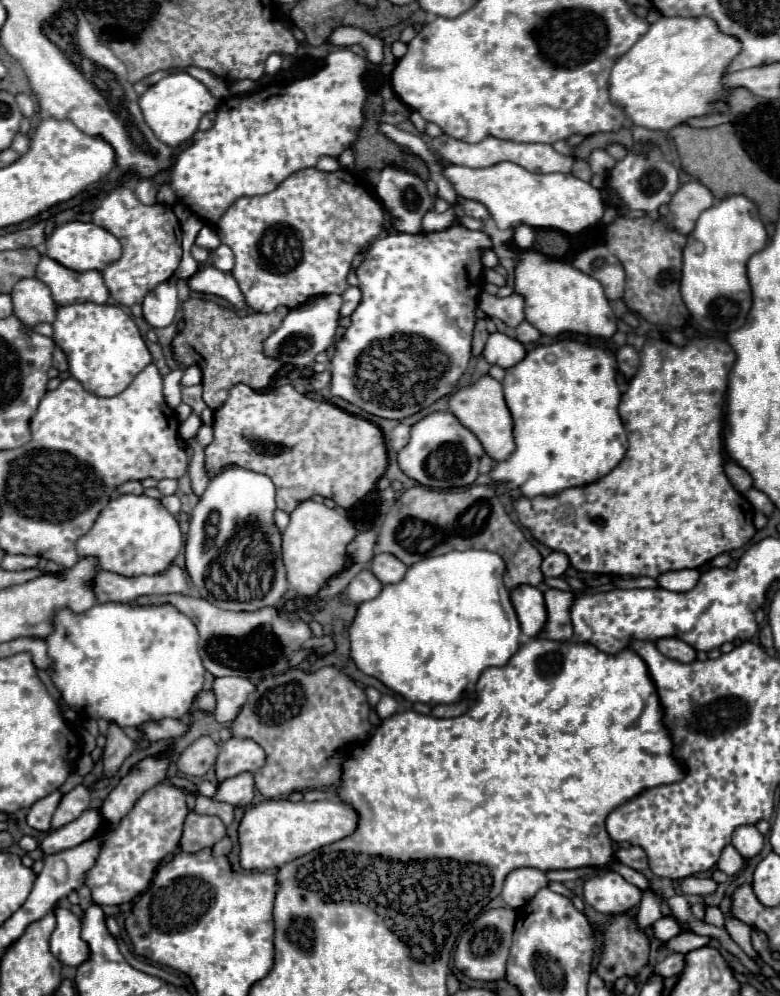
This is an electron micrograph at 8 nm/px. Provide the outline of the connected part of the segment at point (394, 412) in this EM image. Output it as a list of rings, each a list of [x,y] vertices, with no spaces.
[[[461,225],[437,233],[401,233],[375,239],[365,253],[365,261],[357,267],[363,299],[331,357],[331,393],[371,415],[399,421],[449,395],[471,361],[475,309],[483,291],[479,261],[479,249],[483,247],[491,247],[489,237]]]

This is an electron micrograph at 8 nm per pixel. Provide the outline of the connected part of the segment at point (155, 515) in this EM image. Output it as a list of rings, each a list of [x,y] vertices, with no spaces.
[[[145,495],[113,497],[99,513],[91,531],[77,541],[79,557],[97,557],[101,571],[115,571],[117,575],[155,575],[155,571],[167,571],[181,549],[183,533],[177,519],[161,501]]]

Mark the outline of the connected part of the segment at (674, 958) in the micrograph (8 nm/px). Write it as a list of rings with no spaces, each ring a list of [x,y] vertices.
[[[671,953],[663,963],[659,963],[653,973],[663,977],[663,979],[669,979],[669,977],[675,977],[679,975],[683,969],[683,955],[681,953]]]

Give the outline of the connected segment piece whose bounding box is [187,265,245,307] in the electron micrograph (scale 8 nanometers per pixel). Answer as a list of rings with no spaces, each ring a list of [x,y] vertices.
[[[213,265],[199,267],[199,269],[187,279],[187,285],[189,285],[191,291],[211,293],[211,295],[223,297],[225,301],[233,303],[235,307],[245,307],[245,299],[243,299],[241,291],[239,291],[237,281],[233,279],[233,275],[227,273],[227,271],[219,271],[219,269],[213,267]]]

